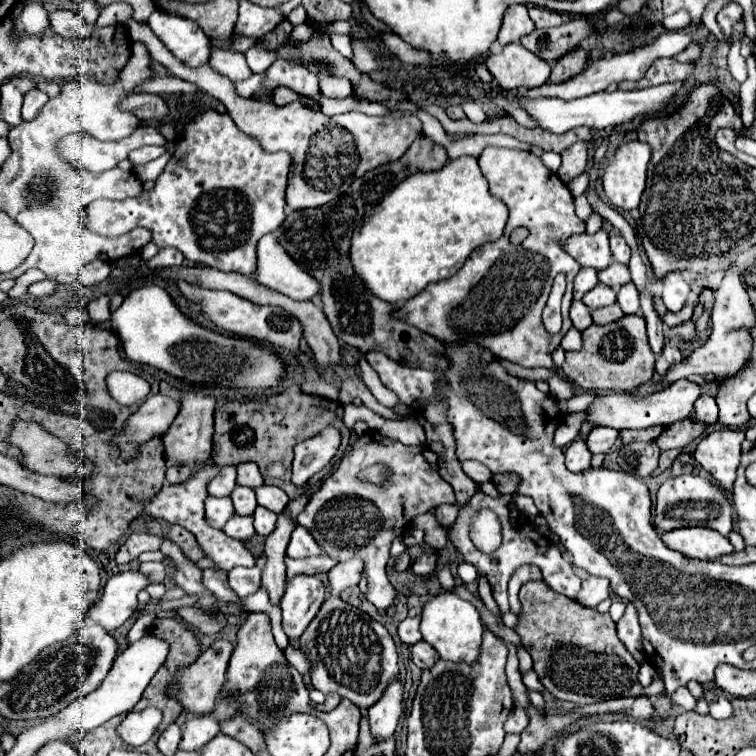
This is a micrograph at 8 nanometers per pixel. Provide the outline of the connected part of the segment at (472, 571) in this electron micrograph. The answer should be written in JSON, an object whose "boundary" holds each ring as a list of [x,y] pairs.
{"boundary":[[[460,563],[460,565],[458,565],[458,575],[460,575],[460,579],[462,579],[464,583],[472,583],[472,581],[476,581],[478,571],[476,571],[476,567],[470,565],[470,563]]]}

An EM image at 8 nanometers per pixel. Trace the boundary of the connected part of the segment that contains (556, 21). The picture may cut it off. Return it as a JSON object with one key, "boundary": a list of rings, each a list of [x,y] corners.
{"boundary":[[[530,7],[530,17],[532,17],[532,21],[536,23],[538,29],[542,29],[542,27],[558,27],[562,23],[560,13],[544,9],[544,7]]]}

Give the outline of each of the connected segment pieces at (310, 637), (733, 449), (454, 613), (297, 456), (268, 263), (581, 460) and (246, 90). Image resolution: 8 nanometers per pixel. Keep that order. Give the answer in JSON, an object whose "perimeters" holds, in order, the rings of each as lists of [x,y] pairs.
{"perimeters":[[[[360,559],[338,563],[332,571],[328,571],[328,599],[322,603],[320,611],[300,637],[298,649],[310,661],[310,679],[318,691],[338,693],[360,709],[370,709],[376,701],[380,701],[380,695],[384,695],[388,683],[392,683],[398,675],[398,653],[386,627],[340,599],[340,593],[346,587],[358,585],[360,575]]],[[[720,429],[706,435],[696,447],[696,461],[706,473],[710,473],[716,483],[730,493],[736,479],[736,467],[740,463],[740,443],[744,441],[744,431],[740,429]]],[[[444,591],[444,593],[440,593],[434,599],[424,603],[422,621],[420,621],[422,639],[428,641],[440,653],[440,657],[446,661],[474,663],[478,659],[478,651],[480,651],[480,643],[482,643],[482,631],[484,631],[484,625],[480,621],[476,607],[472,603],[456,597],[450,591]]],[[[334,427],[322,429],[312,439],[294,447],[294,461],[292,461],[292,483],[304,485],[314,473],[328,465],[328,461],[336,455],[340,445],[340,433]]],[[[272,233],[257,244],[256,281],[296,301],[312,301],[320,295],[320,283],[288,257]]],[[[576,439],[566,447],[566,467],[572,473],[590,469],[590,459],[592,459],[592,453],[588,451],[588,447],[582,439]]],[[[266,73],[252,75],[252,77],[250,77],[250,79],[246,79],[246,81],[234,83],[234,85],[236,85],[236,91],[238,91],[238,95],[242,95],[242,97],[256,95],[256,91],[260,91],[260,83],[264,83],[264,75],[266,75]]]]}

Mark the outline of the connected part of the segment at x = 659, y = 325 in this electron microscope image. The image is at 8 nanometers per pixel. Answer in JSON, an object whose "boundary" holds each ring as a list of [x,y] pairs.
{"boundary":[[[652,295],[642,297],[642,313],[648,323],[648,339],[650,339],[650,349],[658,357],[660,351],[664,349],[664,323],[658,317],[654,305],[652,305]]]}

